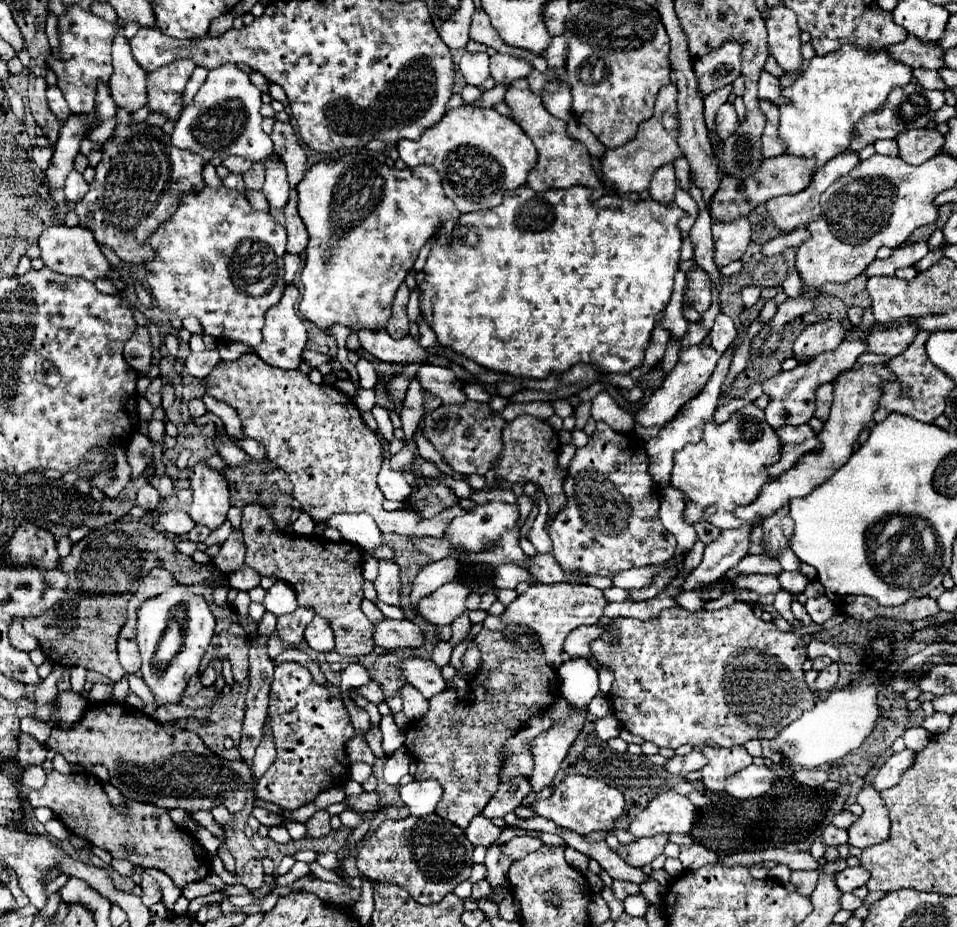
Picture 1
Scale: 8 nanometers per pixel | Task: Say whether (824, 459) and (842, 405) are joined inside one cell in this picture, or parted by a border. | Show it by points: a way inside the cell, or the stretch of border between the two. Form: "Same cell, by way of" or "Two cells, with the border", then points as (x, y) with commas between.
Same cell, by way of (834, 432)

